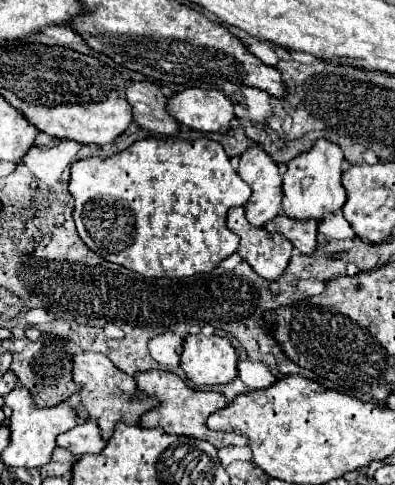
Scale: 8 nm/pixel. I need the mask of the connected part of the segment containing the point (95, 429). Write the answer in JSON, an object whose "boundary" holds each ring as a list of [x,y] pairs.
{"boundary":[[[87,420],[57,438],[57,446],[73,452],[77,458],[81,454],[99,454],[105,448],[101,430],[95,420]]]}

